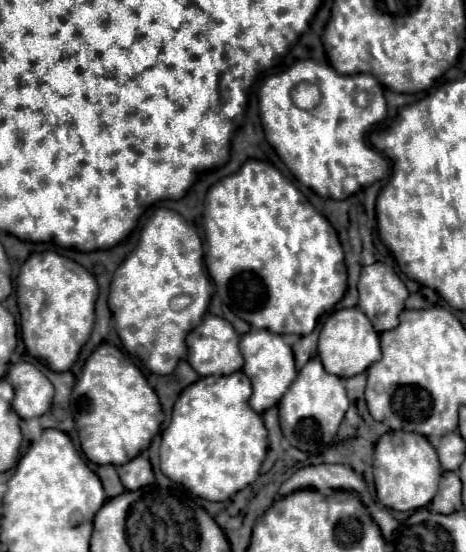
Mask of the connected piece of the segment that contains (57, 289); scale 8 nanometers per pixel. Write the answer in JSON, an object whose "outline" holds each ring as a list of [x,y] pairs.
{"outline":[[[53,250],[31,254],[17,276],[21,338],[26,352],[53,372],[67,372],[75,364],[95,324],[99,288],[95,278],[75,260]]]}

